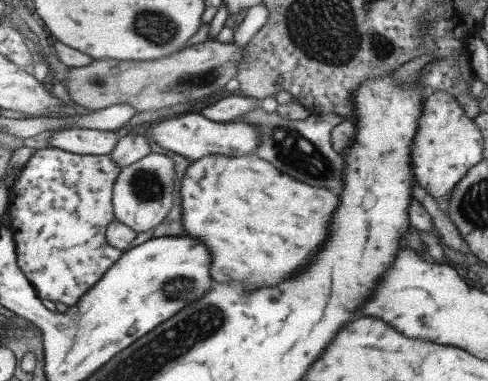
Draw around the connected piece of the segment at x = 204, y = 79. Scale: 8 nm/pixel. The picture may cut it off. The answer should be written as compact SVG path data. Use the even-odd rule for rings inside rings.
M208 39L151 62L94 60L84 67L69 67L67 93L73 102L92 112L118 104L134 105L138 112L164 109L224 89L230 79L237 77L245 55L246 47L239 46L235 39L231 42Z

